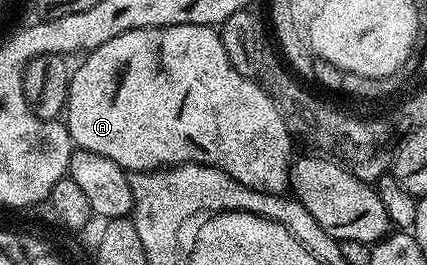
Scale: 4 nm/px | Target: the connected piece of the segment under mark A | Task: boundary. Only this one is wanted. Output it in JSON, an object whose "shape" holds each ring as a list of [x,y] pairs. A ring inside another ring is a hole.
{"shape":[[[177,24],[163,28],[141,28],[128,30],[120,34],[120,38],[112,38],[112,42],[104,42],[104,46],[94,49],[85,57],[86,60],[79,68],[73,69],[70,77],[70,89],[66,95],[66,110],[64,123],[70,131],[75,149],[83,148],[92,154],[100,154],[104,158],[112,158],[127,173],[148,172],[173,166],[175,164],[206,164],[210,168],[218,168],[224,174],[236,178],[244,186],[257,192],[272,192],[282,194],[291,187],[290,174],[292,171],[292,155],[290,144],[292,137],[286,128],[284,118],[278,113],[274,100],[269,97],[258,82],[249,76],[240,75],[228,62],[228,54],[224,54],[224,42],[221,35],[209,24]]]}

